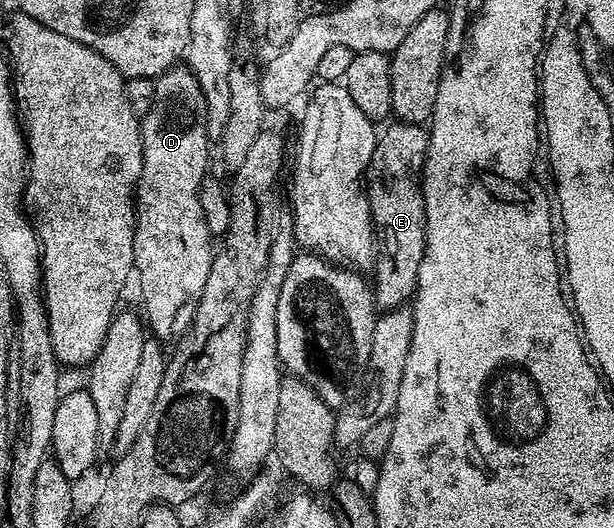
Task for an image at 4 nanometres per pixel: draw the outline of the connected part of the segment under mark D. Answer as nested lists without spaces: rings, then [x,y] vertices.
[[[172,67],[166,69],[160,77],[154,78],[155,96],[151,99],[151,109],[141,119],[139,130],[141,131],[141,139],[143,140],[143,166],[141,167],[141,175],[139,183],[135,187],[135,267],[134,272],[139,273],[139,285],[143,288],[143,309],[146,324],[149,326],[156,338],[160,342],[168,343],[174,337],[179,337],[186,331],[197,317],[197,303],[201,299],[201,291],[205,291],[205,279],[209,279],[209,267],[213,256],[213,248],[211,249],[211,240],[213,234],[207,228],[205,223],[205,215],[201,209],[201,199],[199,198],[199,189],[205,177],[208,176],[207,170],[207,140],[209,134],[207,131],[207,104],[203,99],[203,92],[197,83],[197,79],[191,70],[186,67]]]

